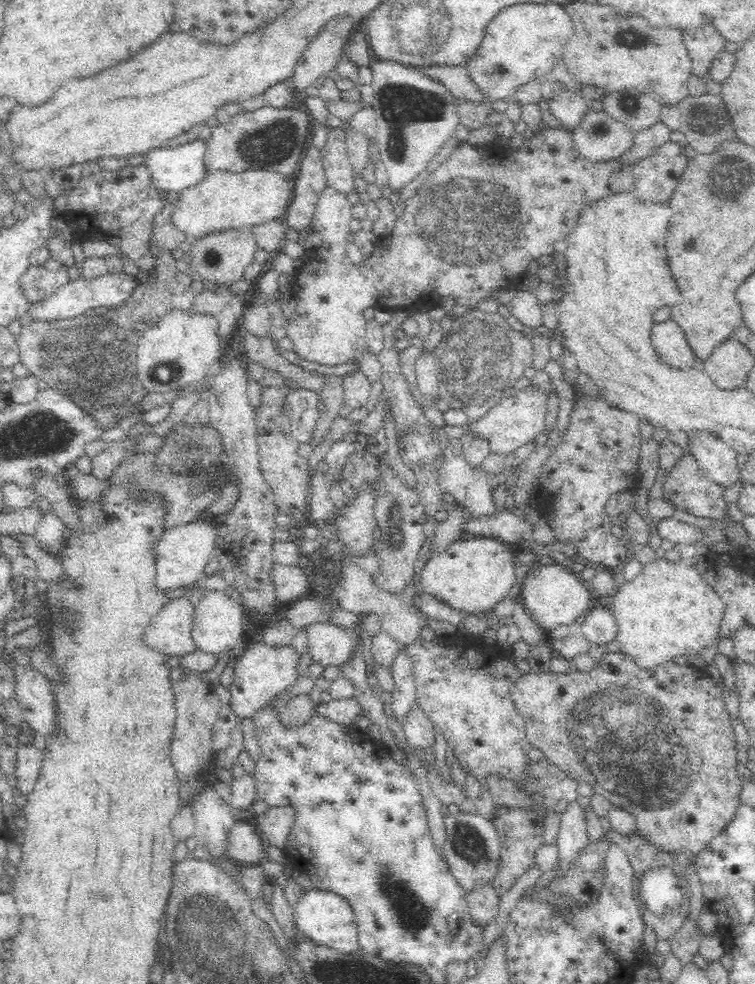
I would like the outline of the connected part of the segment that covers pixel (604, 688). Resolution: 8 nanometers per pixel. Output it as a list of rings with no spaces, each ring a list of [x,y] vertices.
[[[605,652],[602,658],[596,660],[596,663],[592,667],[591,670],[588,671],[579,671],[576,670],[575,673],[568,670],[567,673],[556,673],[552,671],[548,672],[522,672],[520,673],[513,681],[508,683],[508,700],[513,704],[513,709],[517,714],[520,715],[520,718],[524,721],[524,734],[527,742],[533,747],[536,748],[542,754],[548,762],[552,763],[554,766],[561,768],[568,776],[576,779],[576,780],[586,780],[588,784],[591,784],[592,790],[596,792],[600,792],[601,795],[604,795],[612,804],[620,805],[622,807],[626,807],[628,811],[632,811],[634,815],[636,815],[636,826],[638,833],[643,833],[647,835],[647,840],[650,843],[656,845],[659,849],[664,851],[683,851],[688,855],[698,854],[699,850],[702,850],[705,846],[708,846],[708,843],[714,838],[717,834],[720,834],[728,823],[734,818],[736,811],[739,807],[739,773],[736,769],[736,748],[735,748],[735,736],[733,733],[733,729],[728,722],[728,712],[724,706],[724,702],[722,699],[722,688],[723,686],[718,684],[715,680],[713,680],[706,670],[698,669],[697,667],[692,667],[690,664],[686,665],[678,665],[673,661],[668,661],[662,663],[658,666],[651,666],[650,668],[641,667],[636,664],[636,661],[632,659],[632,657],[625,655],[624,653],[611,653]]]

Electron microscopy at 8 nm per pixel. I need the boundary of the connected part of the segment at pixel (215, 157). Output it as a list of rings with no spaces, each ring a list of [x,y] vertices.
[[[264,105],[256,110],[243,109],[229,122],[213,128],[212,140],[206,150],[205,163],[209,170],[241,171],[248,167],[280,171],[294,177],[310,139],[314,136],[315,121],[305,105],[276,108]]]

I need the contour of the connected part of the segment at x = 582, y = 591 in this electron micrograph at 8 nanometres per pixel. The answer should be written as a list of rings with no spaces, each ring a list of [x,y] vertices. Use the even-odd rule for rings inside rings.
[[[535,562],[527,571],[518,592],[523,596],[527,615],[546,633],[558,625],[576,626],[593,607],[589,584],[565,564]]]

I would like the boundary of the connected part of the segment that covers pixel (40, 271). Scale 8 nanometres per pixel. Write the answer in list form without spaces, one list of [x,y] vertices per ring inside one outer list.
[[[50,255],[44,264],[29,264],[28,269],[18,278],[17,290],[29,305],[38,304],[38,302],[48,300],[56,290],[66,286],[70,281],[68,266],[60,258]]]

